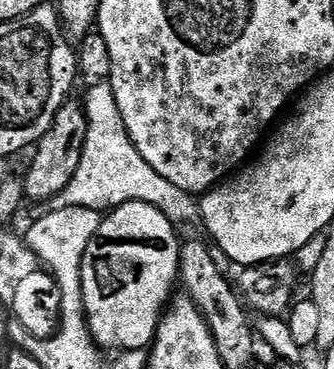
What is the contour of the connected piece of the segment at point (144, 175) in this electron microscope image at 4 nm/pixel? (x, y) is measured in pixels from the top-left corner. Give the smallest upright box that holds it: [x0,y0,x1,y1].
[47,82,210,241]

